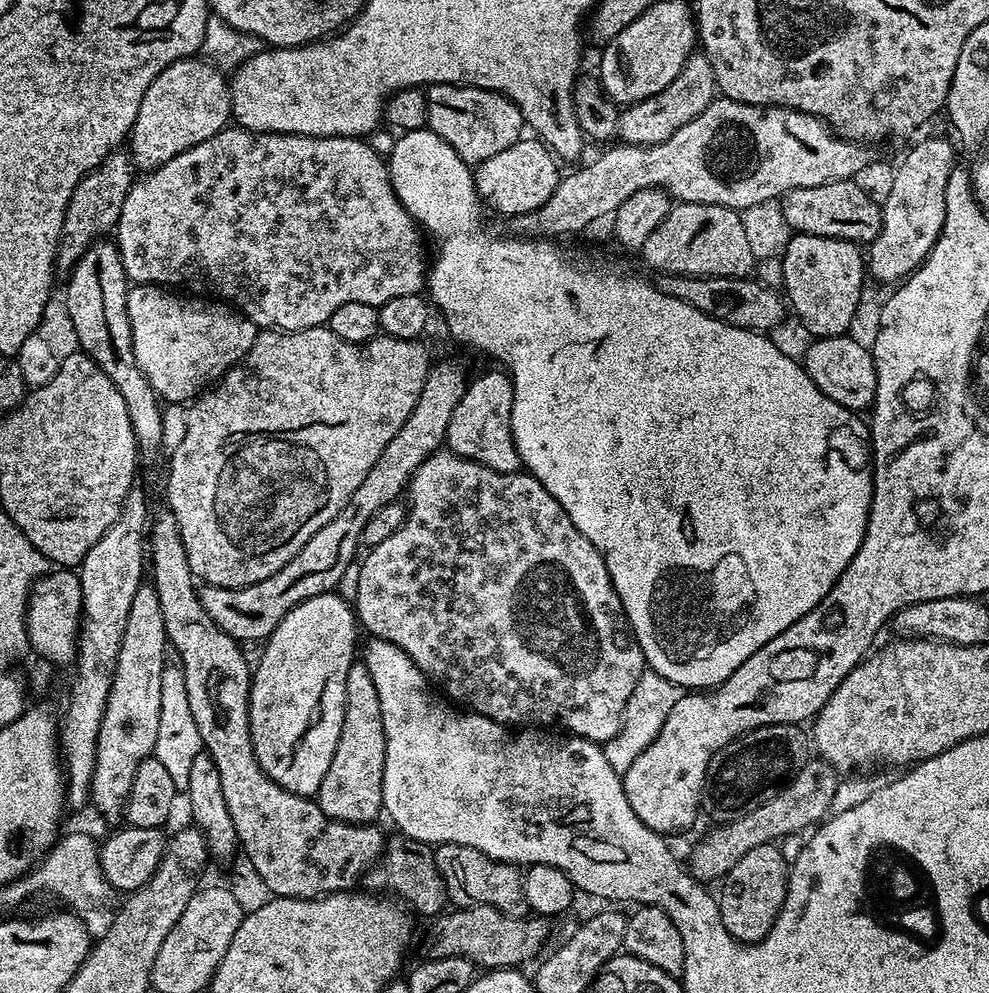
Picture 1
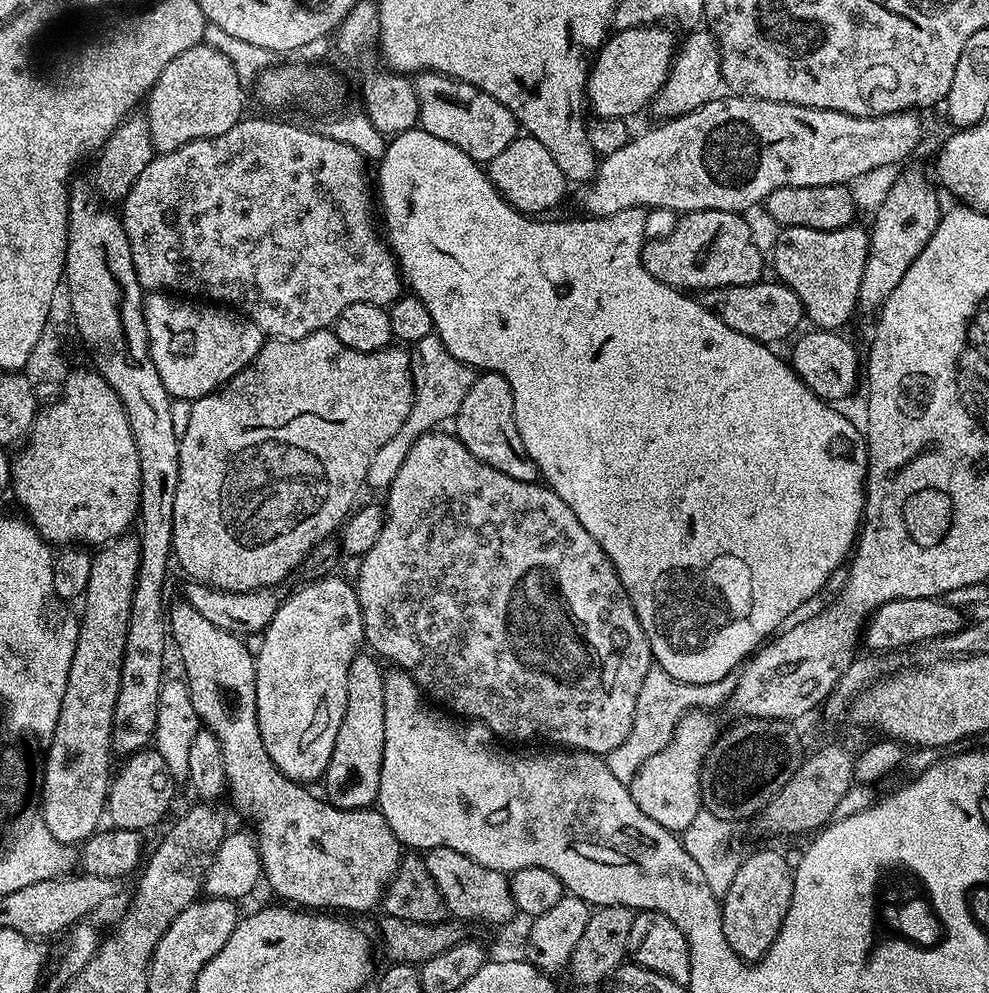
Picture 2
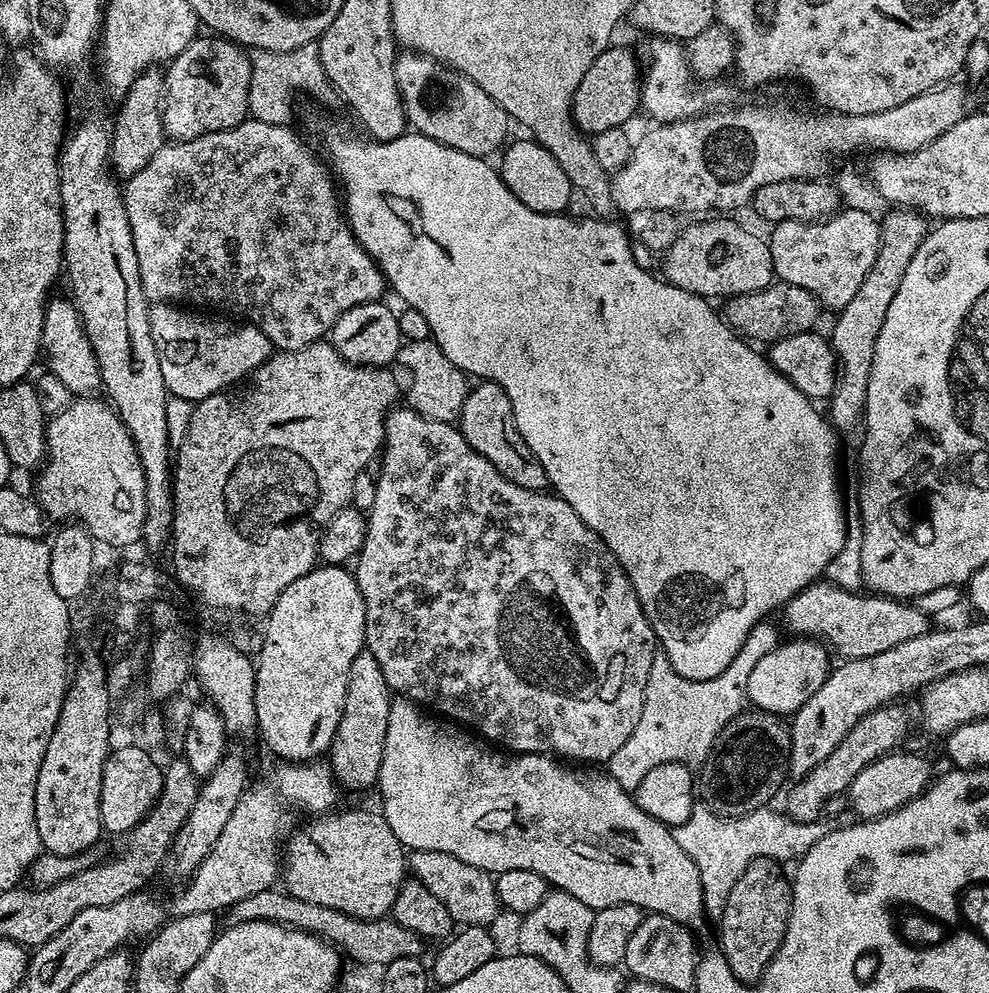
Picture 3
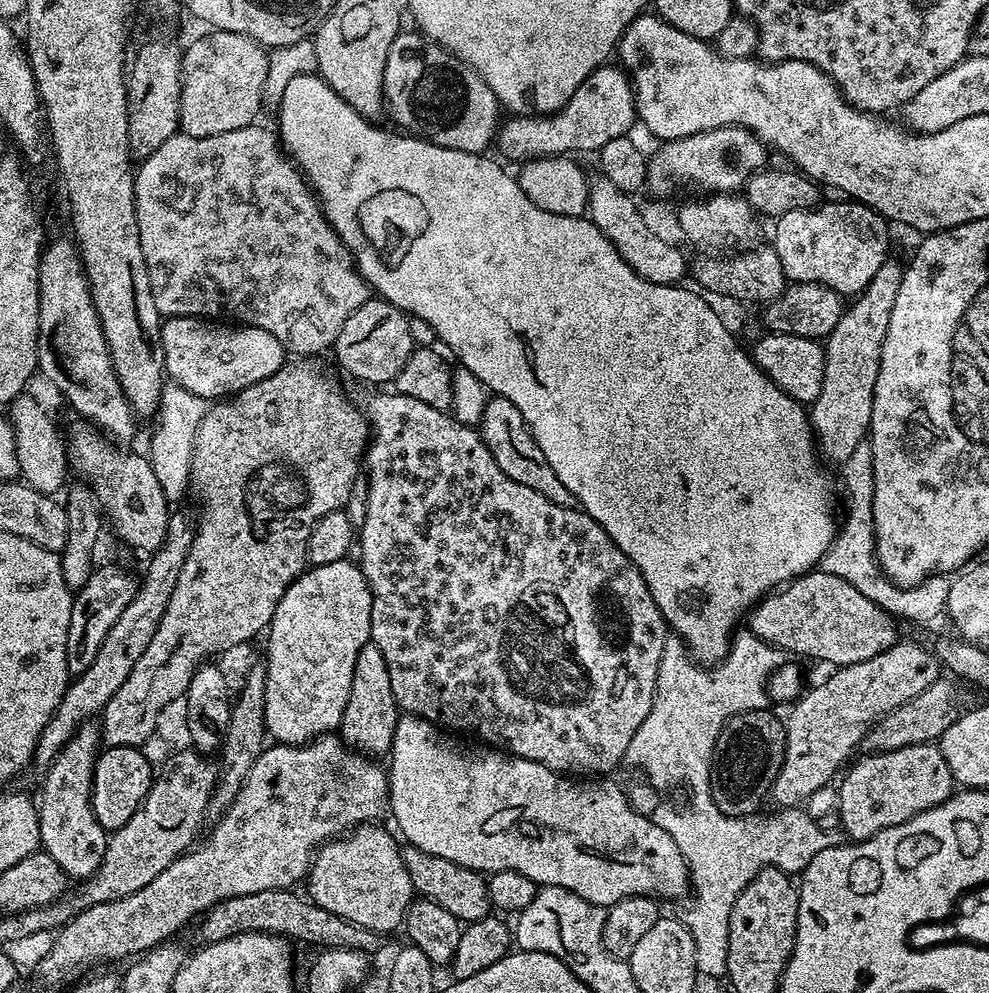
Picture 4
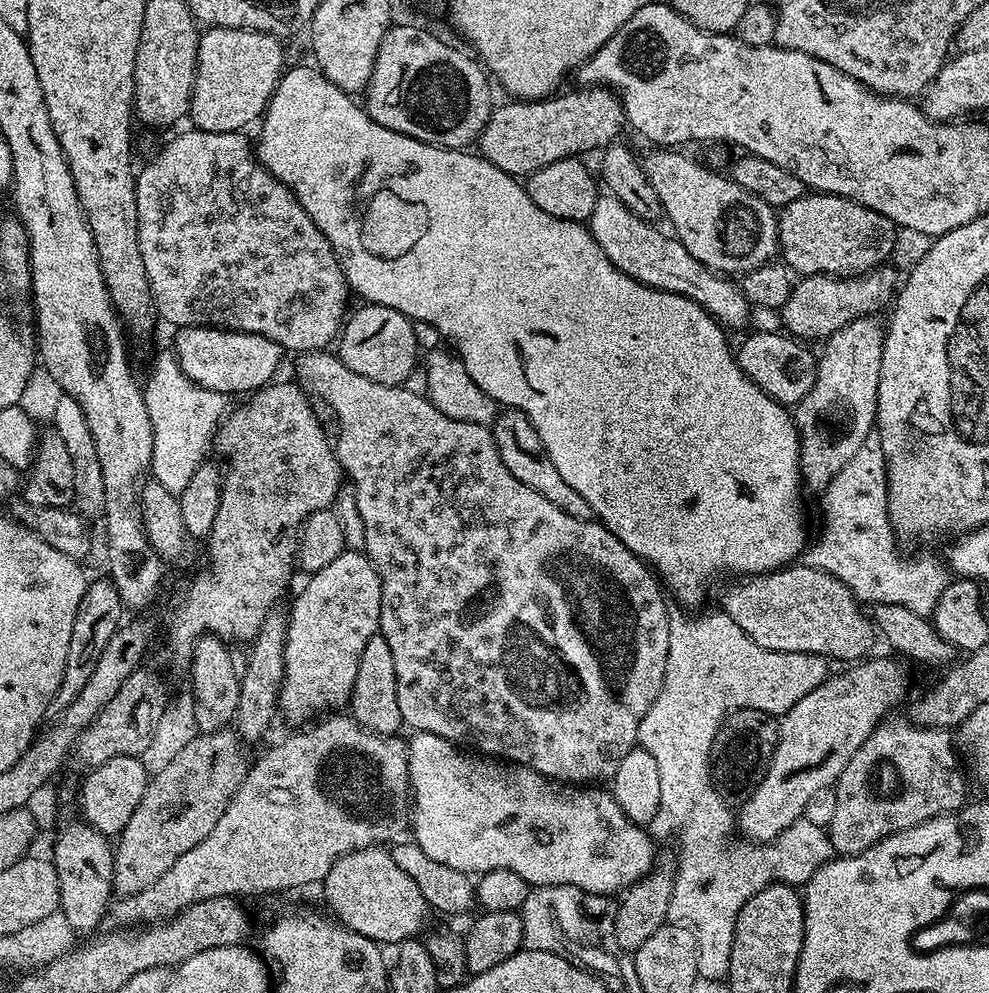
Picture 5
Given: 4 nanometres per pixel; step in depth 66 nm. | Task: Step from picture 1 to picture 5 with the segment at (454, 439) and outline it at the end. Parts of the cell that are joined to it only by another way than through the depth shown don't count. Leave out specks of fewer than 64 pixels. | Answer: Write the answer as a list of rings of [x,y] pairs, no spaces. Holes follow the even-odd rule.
[[[504,408],[492,421],[490,427],[494,442],[498,446],[498,454],[502,454],[502,462],[506,462],[506,470],[510,470],[510,474],[514,474],[514,478],[518,478],[522,486],[530,486],[530,490],[538,490],[542,498],[554,502],[558,510],[574,518],[593,519],[592,508],[586,502],[586,498],[582,498],[582,494],[578,494],[574,486],[569,486],[563,480],[562,474],[558,474],[558,469],[554,467],[554,462],[550,462],[550,458],[544,453],[544,447],[538,438],[538,430],[534,430],[526,414],[522,414],[517,408]]]

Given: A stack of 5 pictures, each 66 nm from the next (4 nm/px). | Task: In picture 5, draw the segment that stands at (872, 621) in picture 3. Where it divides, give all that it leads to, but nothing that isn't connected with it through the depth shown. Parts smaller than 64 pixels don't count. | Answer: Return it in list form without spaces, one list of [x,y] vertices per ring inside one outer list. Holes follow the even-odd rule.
[[[796,562],[791,566],[777,568],[775,572],[766,572],[762,576],[745,576],[732,583],[736,584],[730,585],[724,592],[722,610],[734,618],[734,622],[738,622],[744,633],[758,642],[758,646],[766,650],[818,654],[828,657],[832,662],[860,662],[871,653],[868,651],[872,643],[877,643],[878,633],[861,601],[856,599],[856,595],[845,584],[838,582],[838,578],[822,570],[814,570],[802,562]]]

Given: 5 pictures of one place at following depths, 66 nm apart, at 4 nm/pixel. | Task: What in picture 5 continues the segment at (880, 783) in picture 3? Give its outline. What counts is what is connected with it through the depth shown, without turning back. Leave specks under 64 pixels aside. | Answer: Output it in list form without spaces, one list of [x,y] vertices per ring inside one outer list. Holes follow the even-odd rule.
[[[889,715],[873,730],[870,738],[862,742],[858,754],[850,758],[846,770],[842,770],[834,785],[836,805],[832,808],[832,825],[827,825],[826,828],[832,840],[832,851],[841,856],[853,856],[882,842],[895,832],[910,830],[922,822],[933,820],[935,816],[959,812],[969,799],[968,786],[970,787],[970,784],[958,755],[957,741],[951,731],[942,728],[919,728],[903,715]],[[888,734],[902,736],[900,740],[904,740],[898,746],[900,752],[890,752],[904,780],[900,782],[902,788],[894,792],[896,800],[892,804],[890,790],[884,790],[878,772],[870,774],[870,768],[880,754],[880,738],[888,738]]]

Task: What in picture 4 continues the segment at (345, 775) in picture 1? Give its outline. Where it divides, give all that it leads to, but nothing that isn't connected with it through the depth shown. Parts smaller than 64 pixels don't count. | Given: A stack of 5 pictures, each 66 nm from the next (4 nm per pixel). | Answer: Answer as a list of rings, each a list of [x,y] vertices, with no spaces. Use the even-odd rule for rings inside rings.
[[[371,642],[358,650],[358,662],[354,662],[354,682],[350,682],[350,698],[346,702],[346,710],[342,714],[342,722],[338,735],[349,748],[355,748],[361,754],[387,753],[392,747],[394,730],[402,715],[394,698],[394,690],[390,690],[390,670],[386,670],[386,658],[382,658],[382,650]]]

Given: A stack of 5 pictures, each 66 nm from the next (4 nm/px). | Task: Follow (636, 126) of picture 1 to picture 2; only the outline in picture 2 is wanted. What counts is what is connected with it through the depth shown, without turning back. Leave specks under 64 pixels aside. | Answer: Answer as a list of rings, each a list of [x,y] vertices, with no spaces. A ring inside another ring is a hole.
[[[692,30],[687,33],[684,41],[679,41],[678,51],[675,53],[668,80],[664,83],[656,99],[650,105],[650,112],[660,116],[656,118],[671,118],[690,114],[698,110],[706,102],[717,99],[721,91],[720,78],[720,47],[712,33],[707,30]]]

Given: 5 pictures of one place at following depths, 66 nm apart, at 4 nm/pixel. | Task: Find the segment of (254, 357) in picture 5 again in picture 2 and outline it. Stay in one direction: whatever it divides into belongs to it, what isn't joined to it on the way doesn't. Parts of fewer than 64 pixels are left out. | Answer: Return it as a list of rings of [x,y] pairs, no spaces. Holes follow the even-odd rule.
[[[148,292],[142,301],[148,353],[162,386],[177,401],[197,400],[227,384],[266,343],[262,329],[235,311],[220,306],[199,308],[192,304],[196,302],[181,302],[163,292]]]

